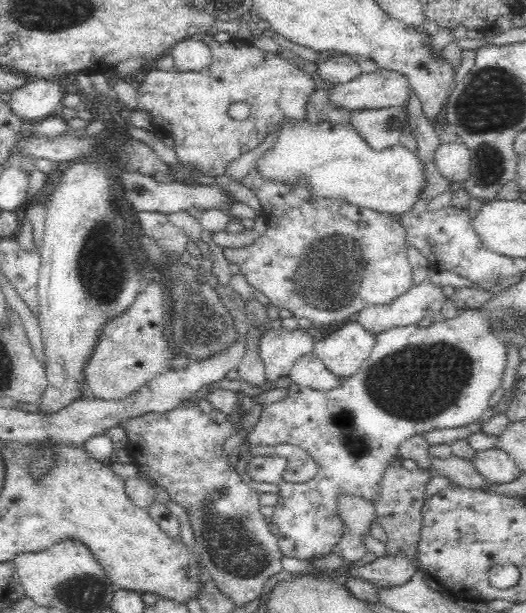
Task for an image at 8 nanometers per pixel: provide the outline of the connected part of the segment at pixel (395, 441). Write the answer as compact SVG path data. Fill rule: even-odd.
M479 308L454 309L453 315L442 321L388 328L376 334L372 352L357 374L344 378L337 388L319 392L292 382L286 398L262 408L259 422L248 432L235 455L243 458L243 453L259 446L291 444L307 451L318 467L315 477L308 482L279 482L277 503L270 520L279 528L276 538L281 554L306 561L327 556L346 532L338 513L341 495L357 495L375 504L381 480L391 462L400 457L398 450L405 440L431 430L469 426L479 421L495 389L500 387L507 362L506 343L495 330L492 318Z

